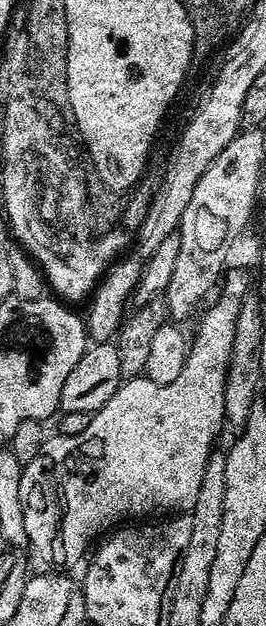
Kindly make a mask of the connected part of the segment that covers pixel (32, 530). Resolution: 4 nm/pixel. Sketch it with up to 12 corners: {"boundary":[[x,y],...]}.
{"boundary":[[249,274],[221,277],[218,348],[127,379],[23,463],[26,538],[70,570],[134,518],[189,514],[224,428]]}

